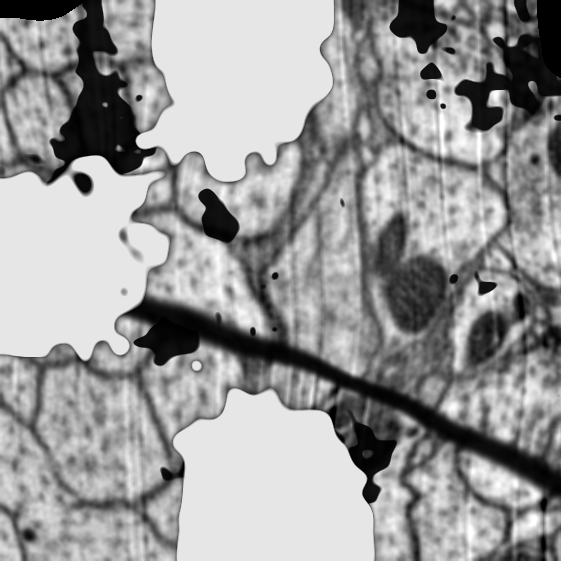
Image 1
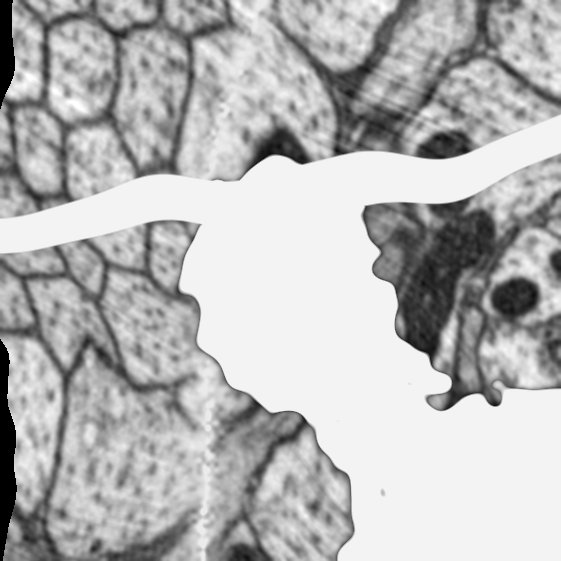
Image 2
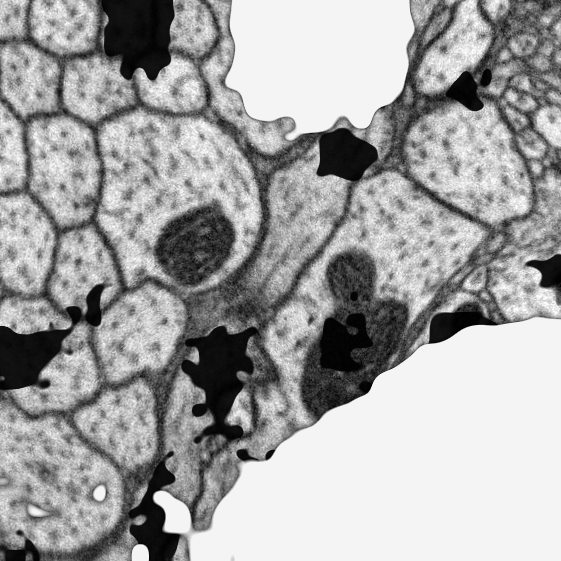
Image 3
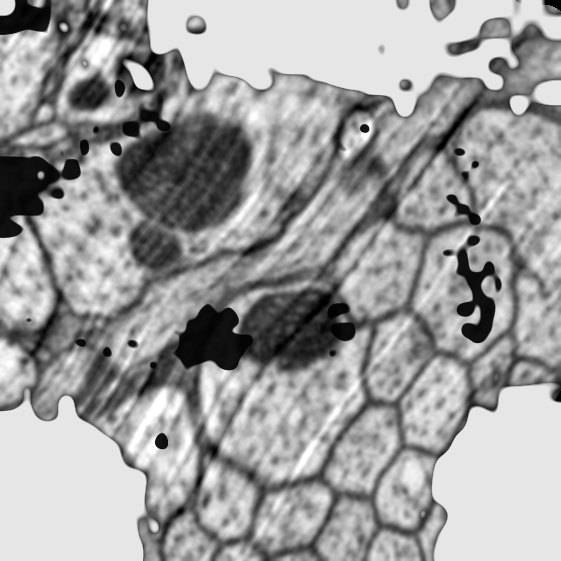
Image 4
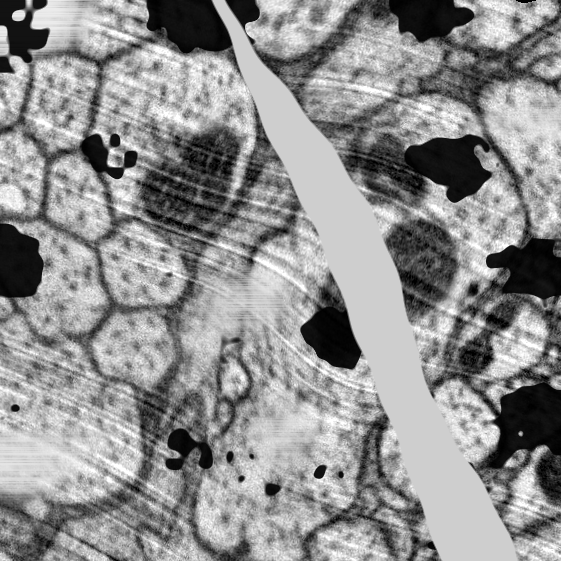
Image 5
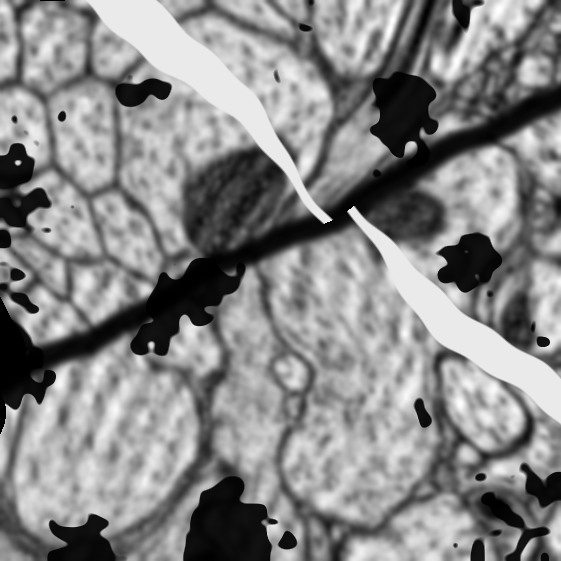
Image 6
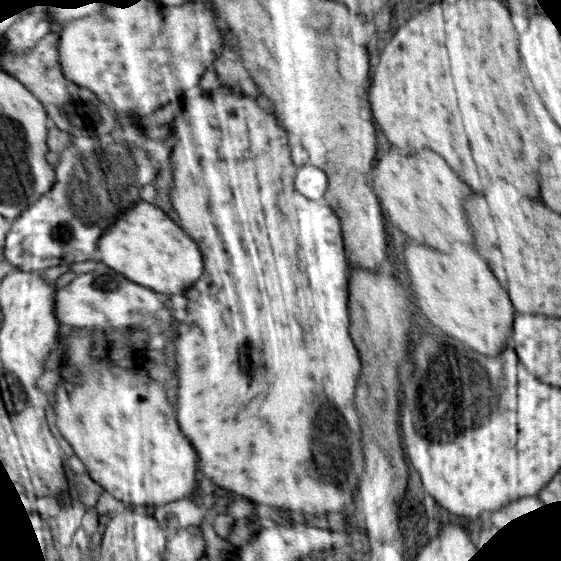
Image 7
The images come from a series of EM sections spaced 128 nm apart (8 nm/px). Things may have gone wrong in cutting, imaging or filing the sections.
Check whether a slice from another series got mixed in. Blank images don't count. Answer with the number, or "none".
none

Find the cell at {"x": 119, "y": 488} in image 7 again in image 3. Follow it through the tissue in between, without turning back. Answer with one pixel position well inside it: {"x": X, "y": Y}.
{"x": 463, "y": 149}

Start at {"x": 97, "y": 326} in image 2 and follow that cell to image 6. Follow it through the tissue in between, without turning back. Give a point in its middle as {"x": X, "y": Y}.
{"x": 54, "y": 327}

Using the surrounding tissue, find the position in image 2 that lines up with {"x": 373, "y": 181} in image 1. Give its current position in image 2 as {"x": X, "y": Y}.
{"x": 448, "y": 92}

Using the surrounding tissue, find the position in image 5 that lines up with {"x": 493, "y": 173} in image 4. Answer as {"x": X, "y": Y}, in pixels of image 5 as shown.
{"x": 96, "y": 430}

